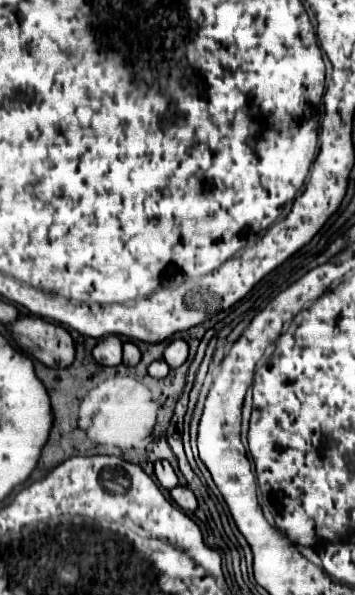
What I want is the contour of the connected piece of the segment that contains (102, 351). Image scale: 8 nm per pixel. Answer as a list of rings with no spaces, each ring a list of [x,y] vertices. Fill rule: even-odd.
[[[106,336],[94,346],[92,354],[102,366],[118,366],[122,362],[122,342],[118,336]]]

